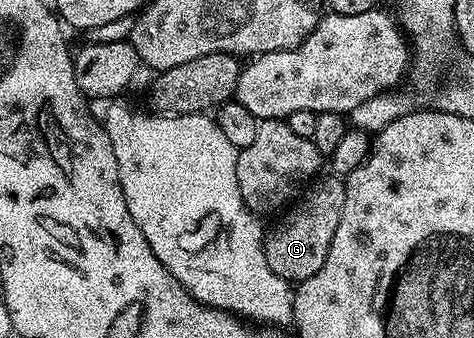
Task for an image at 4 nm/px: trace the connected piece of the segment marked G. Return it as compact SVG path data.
M322 176L316 183L310 184L300 198L301 205L294 204L280 218L282 221L273 230L268 230L265 239L267 267L271 267L271 271L275 271L279 279L290 283L311 279L311 275L315 275L315 271L323 267L323 259L327 259L327 251L331 251L331 239L335 239L339 218L343 215L345 182L340 176L328 176Z

